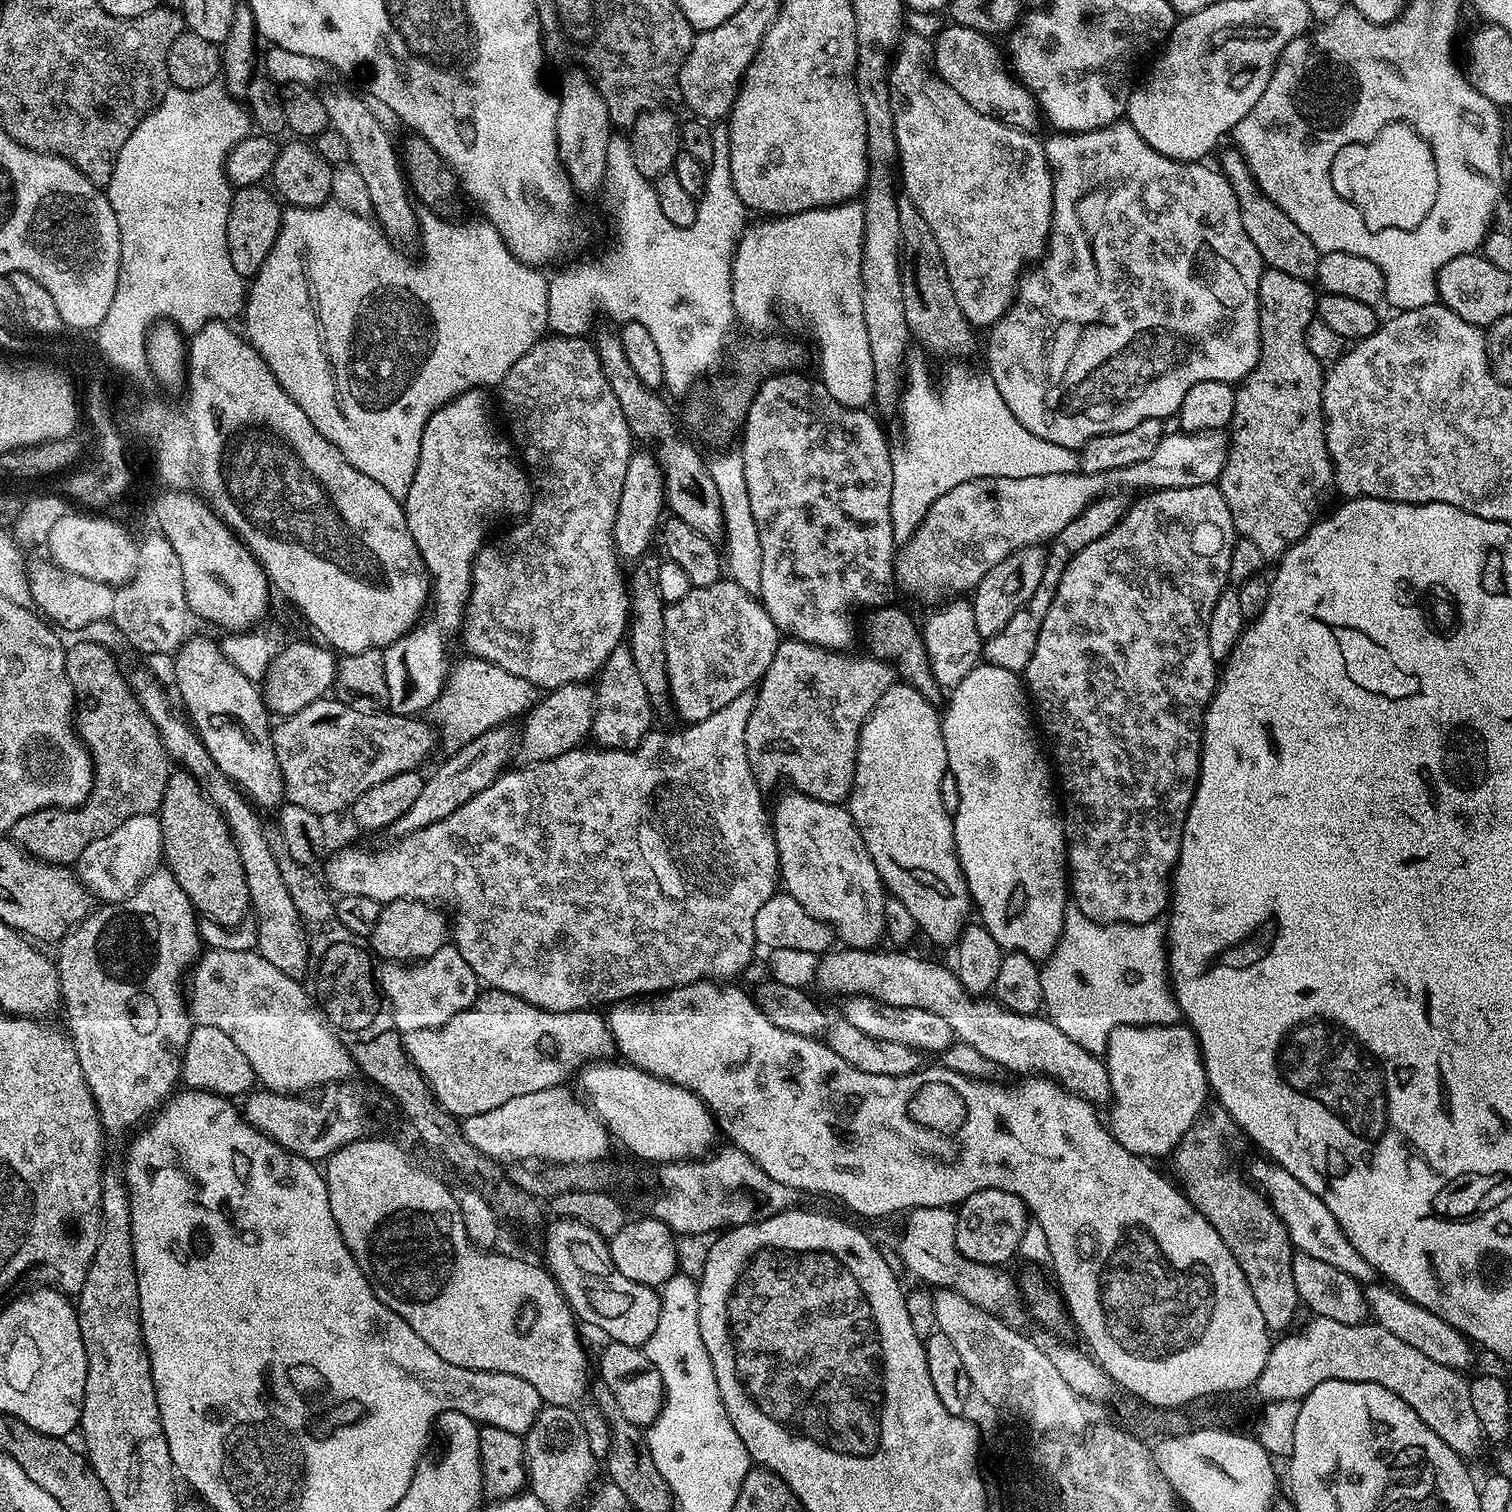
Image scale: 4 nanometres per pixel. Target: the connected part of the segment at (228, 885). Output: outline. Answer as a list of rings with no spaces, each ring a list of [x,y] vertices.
[[[176,770],[169,775],[158,815],[164,843],[163,863],[172,871],[197,913],[204,920],[212,920],[226,928],[243,923],[250,905],[242,858],[238,858],[232,830],[223,814],[208,801],[191,774]]]

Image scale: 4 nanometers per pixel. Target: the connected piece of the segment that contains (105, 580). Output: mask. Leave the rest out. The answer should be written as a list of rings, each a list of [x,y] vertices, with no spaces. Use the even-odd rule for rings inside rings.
[[[65,514],[58,518],[50,530],[46,545],[52,563],[64,572],[78,574],[99,584],[119,586],[127,583],[134,575],[139,560],[137,541],[116,520],[107,520],[104,514]]]

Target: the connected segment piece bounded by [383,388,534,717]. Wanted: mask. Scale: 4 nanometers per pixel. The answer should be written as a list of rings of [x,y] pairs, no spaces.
[[[472,388],[469,392],[454,397],[444,404],[426,422],[422,430],[422,446],[418,454],[418,470],[414,470],[414,482],[402,501],[406,526],[420,551],[422,562],[430,577],[430,611],[415,628],[383,649],[386,662],[386,690],[390,690],[387,711],[399,716],[415,716],[427,713],[440,697],[444,683],[448,680],[448,636],[461,631],[464,623],[464,607],[472,589],[472,564],[476,553],[489,539],[488,527],[507,516],[527,517],[534,495],[534,484],[529,473],[515,456],[514,448],[507,439],[500,437],[496,424],[488,411],[492,404],[487,391]]]

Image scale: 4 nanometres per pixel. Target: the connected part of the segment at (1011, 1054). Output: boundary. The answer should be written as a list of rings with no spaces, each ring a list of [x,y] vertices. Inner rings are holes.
[[[845,947],[844,952],[829,951],[818,962],[818,985],[824,992],[833,992],[839,998],[851,996],[870,996],[880,1004],[889,1004],[894,1007],[921,1007],[931,1014],[938,1014],[940,1018],[950,1026],[953,1037],[959,1043],[974,1046],[982,1058],[994,1062],[997,1069],[1009,1068],[1012,1072],[1021,1072],[1021,1077],[1027,1078],[1033,1074],[1047,1076],[1049,1080],[1055,1080],[1061,1084],[1067,1092],[1075,1092],[1084,1100],[1088,1100],[1094,1106],[1107,1105],[1112,1099],[1112,1087],[1110,1086],[1110,1074],[1107,1063],[1097,1053],[1082,1050],[1078,1042],[1066,1038],[1054,1022],[1043,1015],[1017,1016],[1009,1012],[992,998],[972,996],[962,986],[962,982],[956,976],[951,967],[939,968],[936,964],[927,964],[924,960],[918,960],[904,950],[888,950],[892,952],[880,952],[881,950],[865,950],[863,948]]]

